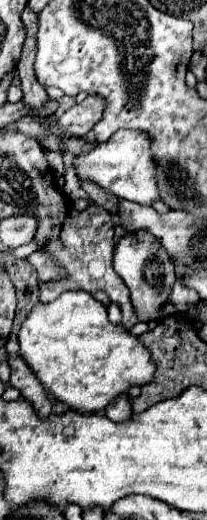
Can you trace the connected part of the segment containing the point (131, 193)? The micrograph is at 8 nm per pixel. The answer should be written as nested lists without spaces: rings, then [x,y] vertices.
[[[117,131],[105,143],[97,143],[89,153],[75,155],[71,165],[79,181],[93,181],[99,187],[115,193],[119,199],[127,199],[139,205],[149,205],[159,199],[159,189],[155,181],[155,161],[151,157],[151,141],[141,131]]]

